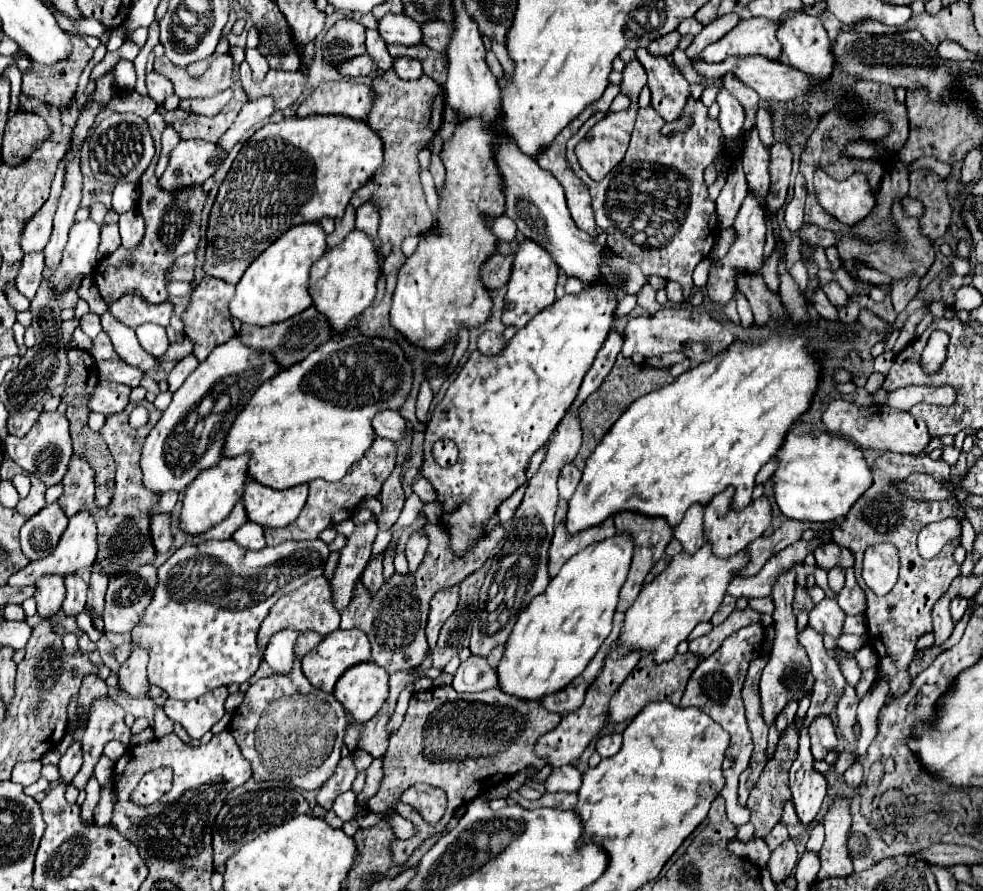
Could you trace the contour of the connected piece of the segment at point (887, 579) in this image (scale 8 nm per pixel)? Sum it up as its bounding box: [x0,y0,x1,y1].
[863,544,899,594]

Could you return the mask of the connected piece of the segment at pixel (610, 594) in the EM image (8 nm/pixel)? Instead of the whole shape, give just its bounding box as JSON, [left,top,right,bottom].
[497,536,633,700]

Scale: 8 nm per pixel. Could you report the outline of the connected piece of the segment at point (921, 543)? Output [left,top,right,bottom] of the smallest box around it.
[917,518,961,558]

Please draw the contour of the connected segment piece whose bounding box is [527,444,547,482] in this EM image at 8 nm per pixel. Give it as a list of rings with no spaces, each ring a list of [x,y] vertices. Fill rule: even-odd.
[[[545,444],[543,448],[539,448],[539,450],[533,454],[533,458],[531,458],[529,466],[527,466],[527,482],[529,482],[529,478],[537,472],[537,468],[539,468],[539,464],[541,464],[541,460],[545,458],[545,448],[547,448],[547,444]]]

